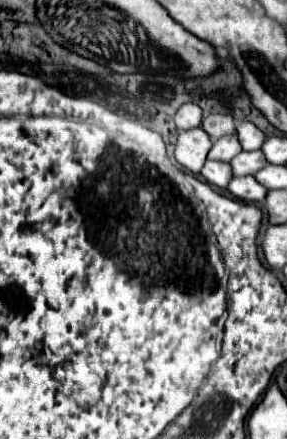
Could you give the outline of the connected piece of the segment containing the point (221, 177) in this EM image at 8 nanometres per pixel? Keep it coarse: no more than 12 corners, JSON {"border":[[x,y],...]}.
{"border":[[207,161],[201,175],[207,183],[225,189],[231,165]]}

